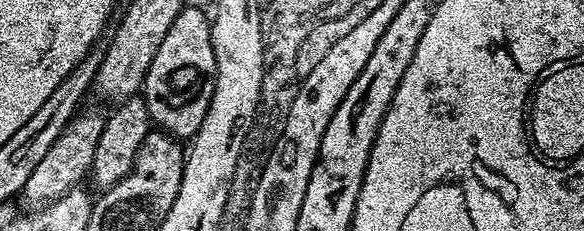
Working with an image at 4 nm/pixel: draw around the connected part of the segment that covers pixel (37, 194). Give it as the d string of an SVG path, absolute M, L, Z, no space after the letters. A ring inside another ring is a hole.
M84 112L72 117L72 121L64 127L62 134L46 150L42 162L38 162L34 174L26 178L26 186L22 193L22 200L25 200L29 209L35 210L52 201L62 198L68 191L81 183L80 179L87 177L92 171L94 162L94 150L98 150L98 138L102 138L102 126L106 119L105 113Z

